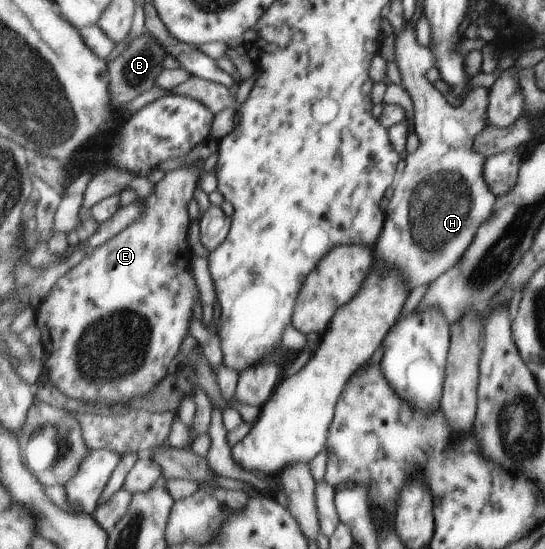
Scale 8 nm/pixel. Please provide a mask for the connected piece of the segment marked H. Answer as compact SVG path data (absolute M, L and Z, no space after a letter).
M404 20L405 27L395 36L395 63L402 78L401 90L406 98L411 99L411 110L414 111L414 130L420 137L420 148L410 153L401 165L401 172L395 181L393 195L386 210L386 222L381 238L378 239L374 254L380 262L388 264L392 271L402 275L407 285L418 288L422 284L430 286L436 279L440 279L449 268L454 268L462 260L462 254L468 251L474 234L478 228L492 216L492 208L496 204L496 196L490 192L484 180L484 162L482 154L476 154L474 138L481 134L489 122L490 89L484 86L473 88L459 104L454 104L446 93L434 86L426 74L435 66L433 50L422 46L416 40L416 30L412 22Z

